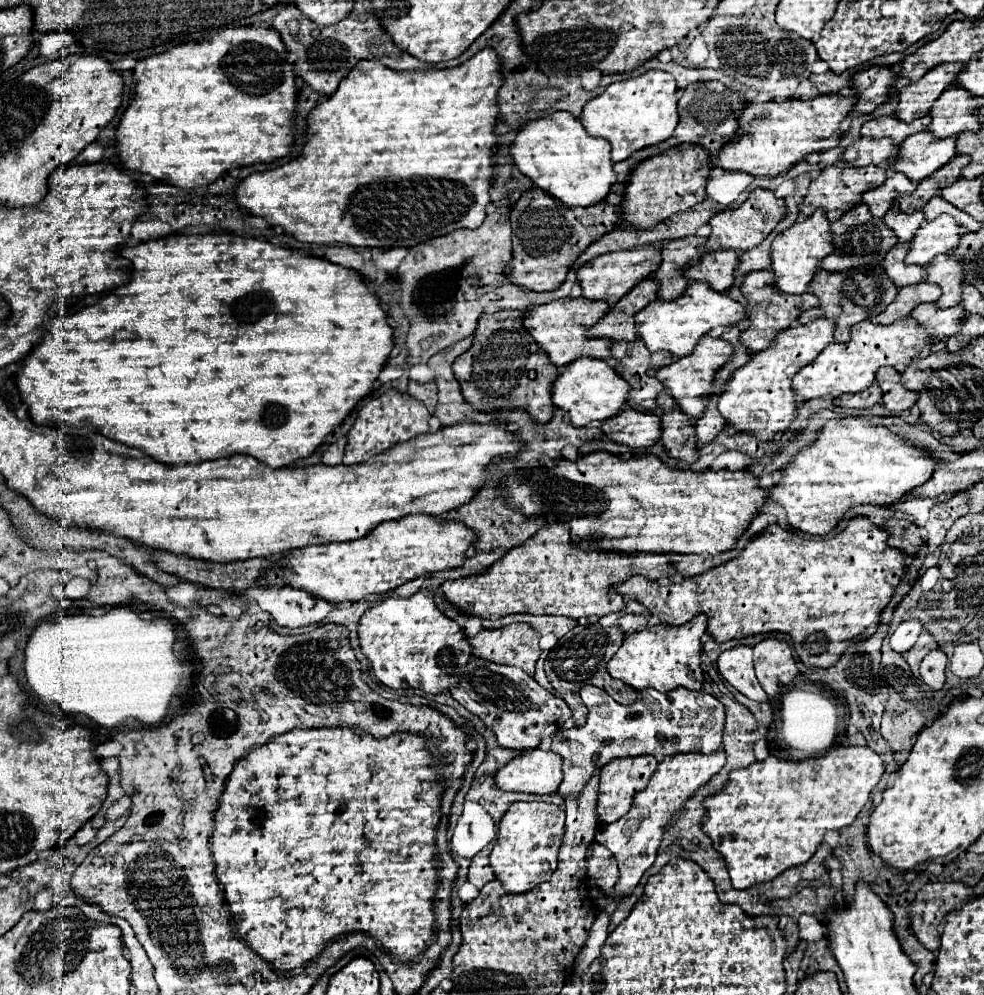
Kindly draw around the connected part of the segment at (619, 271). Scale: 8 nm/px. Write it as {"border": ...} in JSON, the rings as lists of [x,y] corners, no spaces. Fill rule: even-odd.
{"border":[[[640,246],[640,248],[602,254],[578,270],[582,292],[590,300],[604,300],[610,306],[614,306],[626,292],[634,288],[634,284],[642,282],[644,278],[650,278],[658,270],[660,256],[662,256],[660,246]]]}

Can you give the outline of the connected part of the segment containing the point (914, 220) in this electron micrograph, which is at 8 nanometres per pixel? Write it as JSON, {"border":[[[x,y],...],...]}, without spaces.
{"border":[[[894,206],[886,216],[884,222],[894,228],[896,236],[902,242],[910,242],[914,238],[914,232],[924,224],[924,214],[922,212],[914,212],[914,214],[906,214],[902,212],[898,206]]]}

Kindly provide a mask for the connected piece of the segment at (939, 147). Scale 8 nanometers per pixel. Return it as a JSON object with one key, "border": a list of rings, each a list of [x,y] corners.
{"border":[[[930,132],[908,136],[900,146],[900,156],[890,164],[892,170],[906,174],[910,180],[920,182],[948,164],[956,156],[956,136],[934,140]]]}

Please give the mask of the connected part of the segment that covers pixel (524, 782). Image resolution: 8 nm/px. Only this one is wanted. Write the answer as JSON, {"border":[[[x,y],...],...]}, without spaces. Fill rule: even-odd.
{"border":[[[540,748],[526,750],[496,774],[496,784],[502,790],[548,796],[562,782],[562,756]]]}

